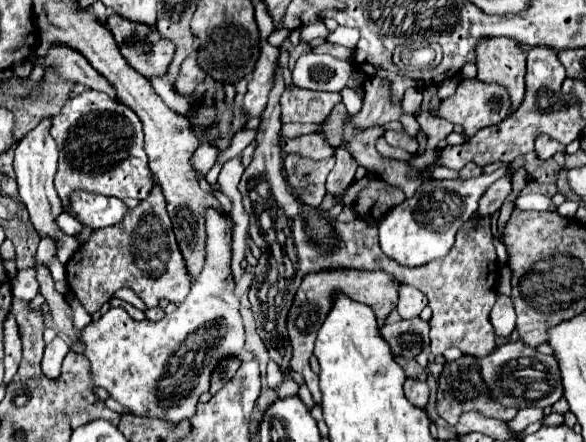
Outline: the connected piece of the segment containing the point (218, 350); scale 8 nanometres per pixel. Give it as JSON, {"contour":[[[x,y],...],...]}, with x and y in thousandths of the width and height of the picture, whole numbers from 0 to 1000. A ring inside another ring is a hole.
{"contour":[[[353,475],[353,593],[343,624],[329,638],[326,661],[295,710],[282,710],[271,729],[230,729],[210,697],[189,697],[172,724],[155,729],[142,747],[142,801],[155,819],[162,869],[179,878],[189,900],[217,919],[230,941],[265,941],[288,955],[323,946],[333,932],[340,896],[357,882],[357,851],[370,819],[384,805],[411,805],[418,747],[408,710],[408,679],[398,661],[401,638],[394,629],[394,516],[398,502],[391,489]]]}

